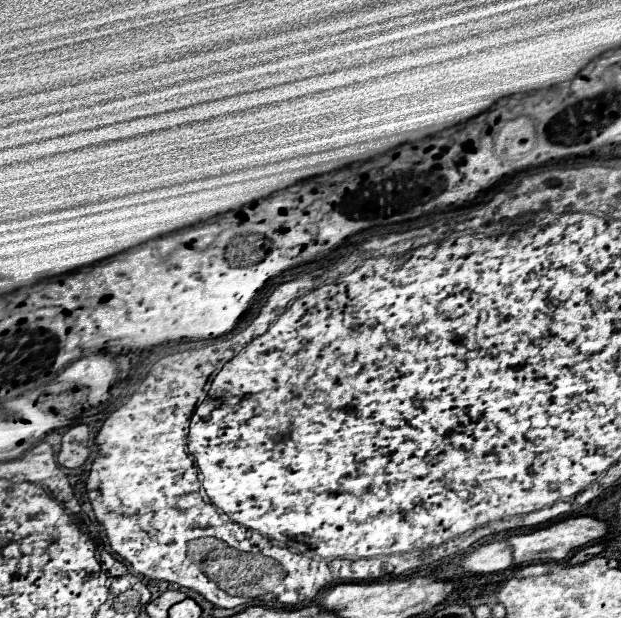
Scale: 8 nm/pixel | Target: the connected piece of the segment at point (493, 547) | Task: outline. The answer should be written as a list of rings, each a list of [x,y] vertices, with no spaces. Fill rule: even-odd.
[[[490,542],[474,550],[462,562],[462,568],[468,572],[498,572],[514,566],[512,564],[512,548],[506,542]]]

